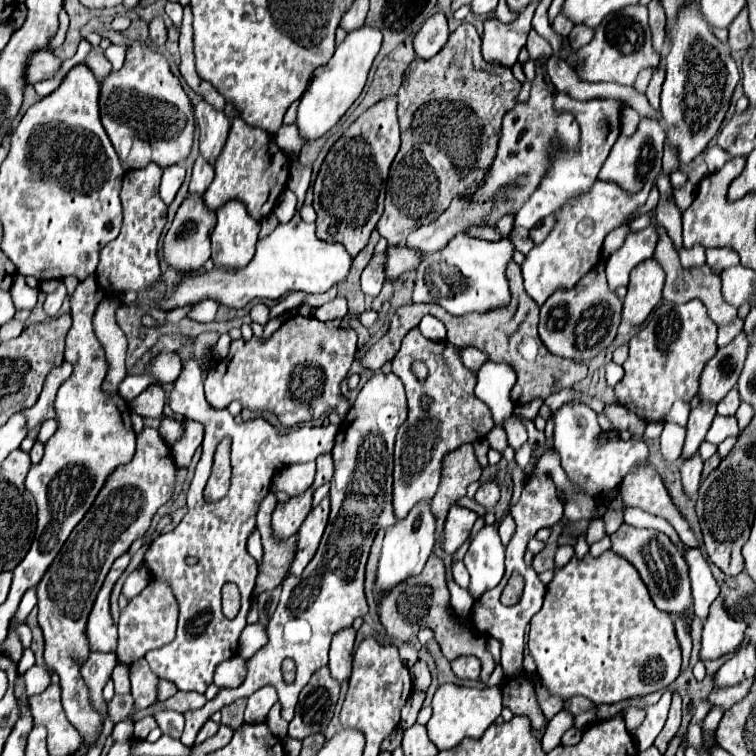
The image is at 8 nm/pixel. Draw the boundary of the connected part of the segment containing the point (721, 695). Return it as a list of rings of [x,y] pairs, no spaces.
[[[748,678],[746,682],[742,682],[738,686],[722,688],[722,690],[712,690],[710,696],[708,696],[708,702],[710,702],[712,708],[728,710],[728,708],[732,708],[736,702],[740,702],[750,692],[752,684],[754,684],[754,678]]]

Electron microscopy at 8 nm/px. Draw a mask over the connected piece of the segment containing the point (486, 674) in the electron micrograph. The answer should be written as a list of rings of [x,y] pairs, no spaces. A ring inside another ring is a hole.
[[[430,556],[426,562],[426,568],[422,574],[404,580],[394,588],[394,592],[388,592],[386,596],[380,598],[378,602],[378,614],[380,622],[386,628],[390,638],[396,638],[400,642],[414,642],[418,632],[424,628],[432,628],[436,632],[436,640],[444,642],[444,656],[448,660],[454,660],[456,656],[472,654],[482,660],[482,682],[488,682],[492,670],[494,670],[494,660],[490,652],[486,650],[486,638],[484,636],[474,636],[472,630],[464,628],[464,622],[450,612],[450,592],[446,588],[446,576],[444,576],[444,562],[438,556]]]

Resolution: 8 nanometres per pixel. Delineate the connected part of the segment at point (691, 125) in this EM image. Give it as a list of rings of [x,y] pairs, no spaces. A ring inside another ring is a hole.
[[[694,4],[686,6],[680,12],[676,24],[670,30],[670,42],[672,44],[666,56],[666,80],[662,86],[662,118],[666,122],[666,140],[670,142],[672,148],[678,150],[680,164],[688,164],[700,152],[704,152],[708,142],[716,136],[728,112],[732,92],[740,80],[740,70],[736,66],[736,60],[730,54],[730,48],[712,34],[712,28],[708,26],[708,22],[702,18],[700,10]]]

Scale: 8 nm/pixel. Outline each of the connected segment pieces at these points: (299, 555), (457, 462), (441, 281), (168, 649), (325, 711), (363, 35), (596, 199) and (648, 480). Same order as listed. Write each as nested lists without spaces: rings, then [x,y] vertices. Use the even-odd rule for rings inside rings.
[[[324,498],[320,502],[320,506],[316,506],[304,520],[302,528],[300,528],[300,542],[298,542],[298,552],[296,552],[296,558],[292,562],[292,568],[290,572],[294,576],[300,576],[302,570],[306,568],[306,564],[312,560],[314,552],[318,550],[318,544],[320,544],[320,538],[324,534],[324,528],[326,528],[326,522],[328,522],[328,514],[330,514],[330,498]]]
[[[462,444],[460,448],[448,452],[442,460],[442,478],[438,492],[434,494],[430,506],[432,514],[436,518],[436,536],[442,536],[444,530],[444,520],[448,516],[450,506],[466,496],[466,488],[472,480],[478,480],[482,474],[482,468],[474,456],[474,446]]]
[[[470,234],[454,236],[454,240],[450,240],[446,248],[424,256],[414,278],[416,288],[412,300],[440,304],[454,316],[470,312],[484,314],[494,308],[504,308],[512,300],[506,266],[512,260],[514,250],[516,248],[512,240],[490,242],[484,238],[474,238]]]
[[[194,358],[184,362],[184,370],[182,370],[180,378],[176,380],[174,390],[170,394],[170,408],[178,416],[204,424],[206,432],[204,432],[204,442],[202,442],[202,456],[200,456],[200,460],[196,464],[196,472],[194,472],[192,484],[190,484],[190,490],[188,490],[188,514],[182,518],[182,522],[172,532],[160,534],[148,546],[148,550],[144,554],[144,566],[152,572],[154,580],[170,584],[170,588],[174,592],[174,598],[176,598],[176,602],[180,606],[178,634],[176,634],[174,642],[166,644],[162,648],[146,652],[144,658],[148,660],[152,672],[158,678],[174,682],[178,686],[178,690],[182,690],[182,692],[194,690],[194,692],[204,694],[206,688],[212,684],[212,676],[214,676],[216,666],[236,654],[238,636],[240,636],[242,628],[246,626],[246,614],[248,614],[250,602],[252,602],[252,588],[254,588],[254,582],[256,582],[256,576],[258,576],[258,562],[248,554],[246,542],[248,542],[250,534],[256,530],[256,514],[258,514],[260,502],[270,492],[272,476],[276,474],[278,468],[284,468],[284,466],[290,466],[290,464],[296,464],[296,462],[312,462],[318,456],[322,456],[326,452],[332,452],[334,440],[336,440],[336,434],[338,434],[338,426],[336,424],[328,424],[328,426],[308,426],[306,424],[306,426],[294,428],[286,436],[282,436],[270,422],[266,422],[262,418],[236,424],[228,410],[216,410],[216,408],[212,408],[208,404],[208,400],[204,396],[204,390],[202,390],[202,372],[200,372]],[[222,438],[232,440],[232,456],[230,456],[232,458],[232,486],[230,486],[228,494],[222,500],[208,504],[202,498],[202,490],[204,490],[204,486],[206,486],[206,482],[208,482],[208,478],[212,474],[214,452],[216,452],[216,446],[218,446],[218,442]],[[186,556],[194,556],[194,558],[198,558],[198,562],[194,566],[188,566],[184,562]],[[226,582],[236,582],[238,588],[240,588],[240,594],[242,594],[242,606],[240,606],[240,612],[238,612],[238,616],[234,620],[230,620],[230,618],[226,618],[222,614],[220,590],[222,590],[222,586]]]
[[[320,668],[306,688],[300,692],[300,702],[296,706],[296,716],[290,722],[290,738],[304,740],[314,732],[324,732],[334,716],[334,706],[338,702],[340,684],[330,674],[330,668]]]
[[[362,26],[354,32],[350,32],[346,36],[346,40],[340,46],[336,46],[336,52],[328,64],[318,66],[314,70],[314,76],[312,76],[308,88],[300,98],[298,118],[296,118],[296,126],[298,126],[300,138],[304,142],[312,142],[312,140],[324,136],[332,126],[336,126],[336,122],[344,116],[344,112],[354,104],[354,100],[360,96],[360,92],[366,84],[368,70],[380,50],[380,42],[382,42],[382,34],[378,32],[378,28]]]
[[[598,180],[588,194],[580,196],[574,202],[568,202],[556,214],[558,222],[554,230],[540,246],[534,246],[528,252],[526,262],[522,264],[524,288],[530,298],[534,298],[538,304],[544,304],[544,300],[548,300],[548,296],[554,294],[556,288],[572,288],[586,272],[590,272],[590,268],[594,268],[600,260],[604,236],[618,224],[634,218],[634,212],[646,204],[653,185],[653,182],[645,181],[640,192],[628,192],[616,182]]]
[[[644,466],[644,468],[624,476],[624,480],[620,484],[620,492],[622,492],[622,500],[628,506],[638,506],[650,514],[666,518],[674,526],[674,530],[678,532],[680,540],[686,546],[696,546],[696,538],[694,538],[688,522],[682,518],[682,514],[672,504],[670,494],[666,492],[666,488],[654,468]]]

